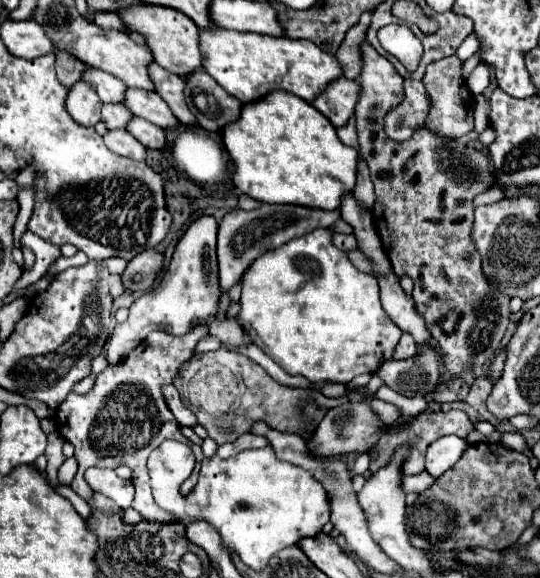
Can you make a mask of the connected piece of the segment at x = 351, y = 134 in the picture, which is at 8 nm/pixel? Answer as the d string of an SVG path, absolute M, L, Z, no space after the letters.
M352 119L346 127L340 127L340 129L338 129L338 137L340 137L342 143L352 145L354 149L358 149L358 145L356 145L356 131L354 131L354 129L356 129L356 127L354 127L354 119Z

